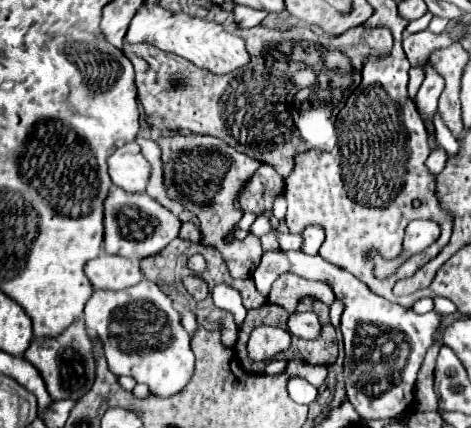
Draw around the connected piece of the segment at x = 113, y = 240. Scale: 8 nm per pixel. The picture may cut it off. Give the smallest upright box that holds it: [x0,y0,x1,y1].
[104,186,180,260]

